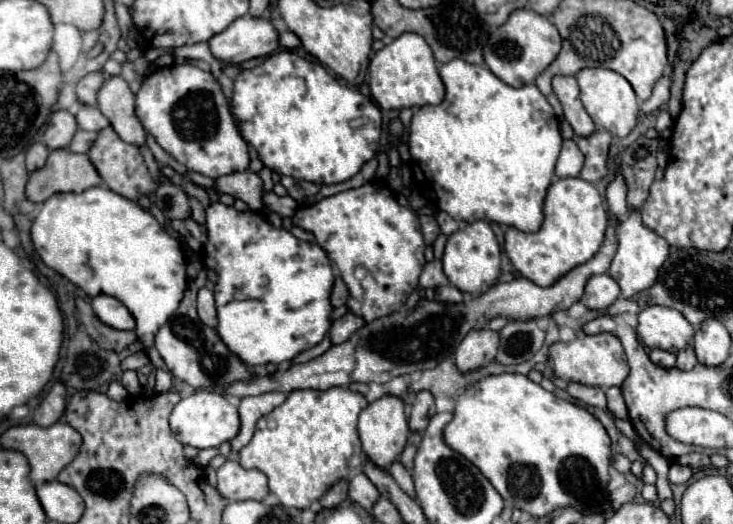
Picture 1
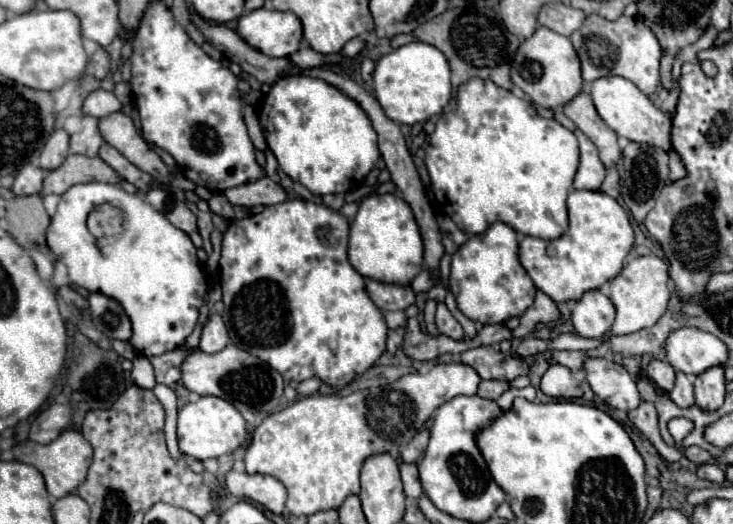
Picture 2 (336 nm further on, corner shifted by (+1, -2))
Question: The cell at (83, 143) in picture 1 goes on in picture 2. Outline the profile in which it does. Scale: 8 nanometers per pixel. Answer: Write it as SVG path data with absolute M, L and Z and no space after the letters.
M83 115L81 131L71 135L69 153L81 153L81 155L87 155L87 157L97 157L99 147L103 145L103 137L97 129L97 123L99 123L97 117Z

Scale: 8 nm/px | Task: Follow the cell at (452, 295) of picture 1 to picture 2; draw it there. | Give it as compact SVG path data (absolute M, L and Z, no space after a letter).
M437 303L435 323L437 323L437 329L439 329L441 335L447 335L447 337L451 337L455 341L461 341L463 339L463 329L457 323L457 319L449 313L449 309L445 307L445 303Z

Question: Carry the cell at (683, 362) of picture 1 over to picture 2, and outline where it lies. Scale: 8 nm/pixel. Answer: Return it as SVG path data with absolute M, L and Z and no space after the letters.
M683 371L677 373L677 381L675 381L675 389L669 393L669 397L673 399L675 405L689 409L695 405L695 397L693 397L693 381L689 375L685 375Z

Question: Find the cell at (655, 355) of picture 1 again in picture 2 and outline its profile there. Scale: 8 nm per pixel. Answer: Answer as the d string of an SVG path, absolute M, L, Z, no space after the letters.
M651 359L651 363L647 365L647 377L651 381L655 381L657 387L661 387L667 393L675 385L675 369L669 363L663 363L663 361L657 361L657 359Z

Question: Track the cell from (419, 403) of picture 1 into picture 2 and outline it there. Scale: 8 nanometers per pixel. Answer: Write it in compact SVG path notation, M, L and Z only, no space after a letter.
M419 431L419 433L409 441L409 445L405 445L405 449L401 449L401 459L403 459L405 463L419 463L421 457L425 455L427 443L429 443L429 431Z

